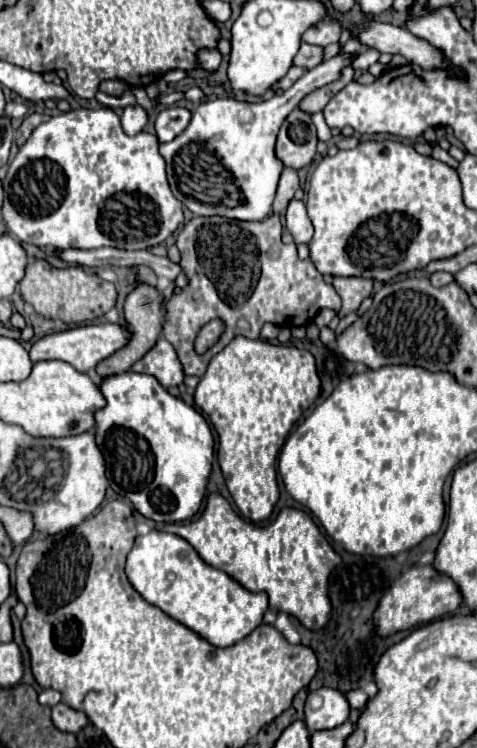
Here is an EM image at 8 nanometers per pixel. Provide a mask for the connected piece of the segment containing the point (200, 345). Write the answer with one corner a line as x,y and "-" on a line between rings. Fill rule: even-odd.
212,320
210,324
206,324
196,338
196,352
198,354
206,352
220,338
222,330
224,330
224,324
220,324
220,320

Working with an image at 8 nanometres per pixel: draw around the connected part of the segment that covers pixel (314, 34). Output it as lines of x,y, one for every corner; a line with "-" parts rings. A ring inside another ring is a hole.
324,20
324,22
308,28
308,32
304,32
302,40
304,40
306,44
314,44
314,46
326,48
326,46
332,44
332,42
338,42
340,32
342,32
340,22
336,22
336,20

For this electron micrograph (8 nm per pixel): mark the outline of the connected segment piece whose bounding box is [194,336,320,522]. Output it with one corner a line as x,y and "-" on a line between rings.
236,336
218,352
194,392
196,406
208,414
218,434
218,462
226,486
242,512
252,522
268,520
278,502
276,460
292,426
320,394
314,356
294,346
270,344

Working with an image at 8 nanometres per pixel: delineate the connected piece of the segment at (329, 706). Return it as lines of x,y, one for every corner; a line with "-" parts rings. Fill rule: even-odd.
320,688
308,694
304,712
304,722
312,732
332,730
348,720
350,704
342,692
336,692
332,688

